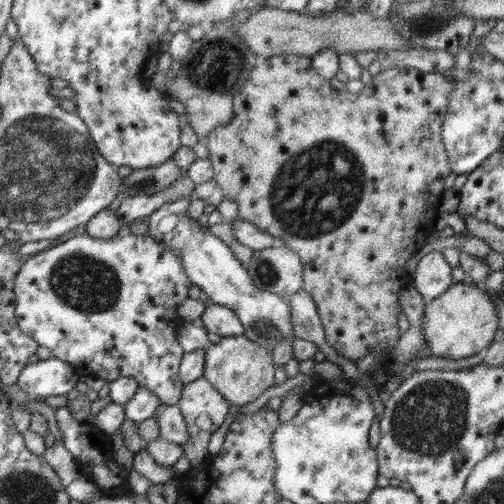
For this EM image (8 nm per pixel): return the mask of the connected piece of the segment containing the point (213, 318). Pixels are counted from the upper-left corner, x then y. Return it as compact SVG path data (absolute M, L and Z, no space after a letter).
M211 303L207 306L200 317L200 322L221 337L231 337L244 334L244 325L240 322L238 315L227 306Z

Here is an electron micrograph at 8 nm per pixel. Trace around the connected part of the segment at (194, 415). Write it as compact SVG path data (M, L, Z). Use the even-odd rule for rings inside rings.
M202 376L194 380L194 382L189 382L183 386L181 397L176 405L181 410L187 424L189 441L182 444L182 447L185 450L184 456L188 458L191 464L191 479L195 479L196 473L201 468L203 460L209 454L208 443L210 442L210 436L224 424L224 420L226 420L226 416L228 416L228 412L230 412L229 408L232 404L212 386L209 380L206 380L206 378Z

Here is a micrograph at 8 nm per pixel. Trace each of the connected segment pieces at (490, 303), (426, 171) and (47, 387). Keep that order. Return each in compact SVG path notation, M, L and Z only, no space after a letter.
M452 284L425 306L422 329L430 347L426 356L454 359L476 354L499 337L498 313L493 298L477 284Z
M280 54L272 57L261 58L256 68L252 70L250 78L248 78L248 82L244 84L244 87L242 87L240 92L233 98L233 117L226 124L216 126L216 128L211 132L212 134L203 140L205 141L206 149L208 149L207 159L211 162L213 168L213 179L222 187L224 196L228 198L228 200L236 202L239 208L239 218L243 218L244 220L256 225L262 232L275 236L276 240L279 240L279 243L284 244L300 257L301 263L303 264L303 290L308 292L308 294L312 296L312 300L316 303L317 311L323 329L325 330L326 342L328 343L328 346L332 346L338 354L350 359L351 361L365 357L368 353L375 351L376 348L380 348L387 353L397 344L399 337L402 335L402 332L399 332L397 316L399 313L402 313L400 305L398 304L398 295L402 286L404 286L404 282L402 282L402 276L406 273L404 264L406 264L406 261L409 258L412 258L412 254L427 244L427 238L435 231L435 222L440 213L440 198L444 192L444 180L446 180L446 177L451 172L448 152L446 151L446 147L444 147L444 142L442 142L441 128L445 114L448 114L447 106L449 103L449 94L452 90L454 90L454 82L456 82L456 80L447 80L447 78L441 73L426 73L412 67L387 68L384 66L380 72L372 78L370 84L366 85L359 93L352 93L347 90L335 90L329 81L316 73L316 70L314 70L313 65L311 64L310 57L304 57L303 55L298 54Z
M51 356L49 359L40 360L33 364L28 363L21 370L16 383L20 390L26 392L30 397L48 397L68 394L72 389L79 388L79 380L80 377L72 364Z

